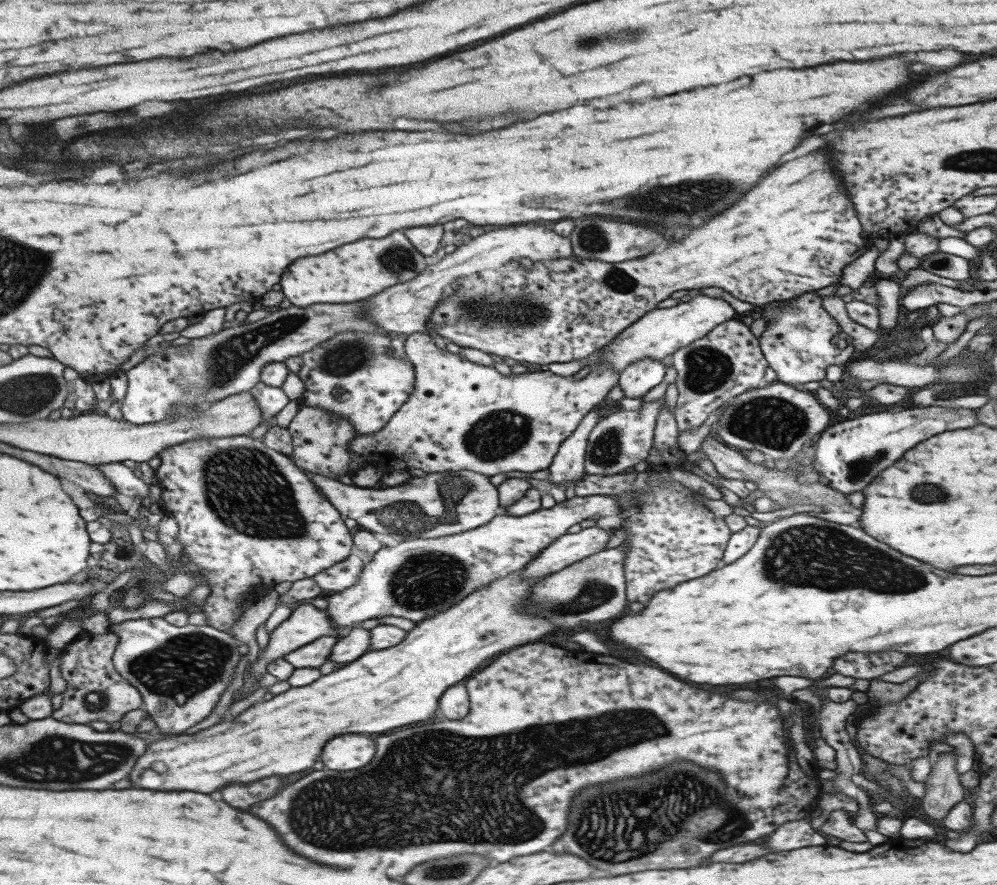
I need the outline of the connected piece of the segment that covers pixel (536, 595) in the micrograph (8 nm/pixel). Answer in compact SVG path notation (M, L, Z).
M626 546L602 549L578 562L565 566L558 572L546 575L530 587L526 612L544 616L558 628L572 628L580 622L602 622L618 618L626 608L624 576Z

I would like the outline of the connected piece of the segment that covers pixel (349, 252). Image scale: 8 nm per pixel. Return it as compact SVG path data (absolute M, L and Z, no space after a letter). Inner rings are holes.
M392 232L390 236L380 240L356 240L320 256L306 256L294 260L294 264L286 268L280 280L280 290L294 306L302 308L318 302L358 302L382 292L382 288L406 282L422 273L427 267L424 257L402 232Z

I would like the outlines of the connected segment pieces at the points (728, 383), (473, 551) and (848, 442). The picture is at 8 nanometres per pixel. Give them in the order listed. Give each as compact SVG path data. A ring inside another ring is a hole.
M741 320L718 324L706 336L690 342L672 354L676 369L678 403L674 417L679 433L695 430L706 422L708 416L736 396L764 387L764 372L769 364L760 348L759 338Z
M584 496L566 499L550 509L538 509L524 516L496 515L490 523L466 532L442 537L416 537L400 541L398 545L382 546L370 562L362 567L358 583L328 598L326 614L338 630L352 628L352 624L397 616L422 622L434 614L448 610L478 588L504 578L510 572L522 570L540 551L568 529L584 520L622 512L618 500L612 496Z
M916 406L902 412L866 414L847 420L822 431L816 444L816 459L812 469L820 472L818 482L845 495L862 489L882 470L894 465L906 450L918 442L956 428L972 428L978 422L977 410L968 408L942 408L942 406Z

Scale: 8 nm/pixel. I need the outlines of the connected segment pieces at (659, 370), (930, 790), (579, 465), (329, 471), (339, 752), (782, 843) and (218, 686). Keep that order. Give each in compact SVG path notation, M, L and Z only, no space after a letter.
M644 358L624 368L617 386L623 390L625 398L642 400L649 390L662 382L665 374L666 366L662 360Z
M952 750L946 754L940 754L938 761L934 765L934 770L930 772L930 778L926 778L926 796L924 796L924 810L930 818L942 820L958 802L968 798L968 793L962 787L960 775L955 764L956 754Z
M592 410L580 422L574 433L560 444L558 453L550 464L550 484L564 484L568 480L579 480L586 475L585 457L588 437L596 427L597 422L602 420L596 410Z
M301 404L298 414L287 430L293 439L292 460L300 470L322 473L326 477L338 480L349 474L347 465L351 462L350 444L358 434L347 421L334 417L321 408L306 407Z
M350 734L328 740L320 758L330 770L358 770L374 758L374 752L376 752L374 740Z
M816 810L812 816L800 820L800 822L790 822L780 826L774 834L770 834L764 842L768 852L782 852L782 850L796 850L804 846L820 846L829 842L810 826L810 820L820 816L820 810Z
M164 617L124 620L120 624L110 622L109 630L118 635L118 644L113 656L115 670L120 673L142 695L144 709L157 723L157 731L166 734L182 734L190 726L202 722L212 714L220 696L235 674L244 647L230 632L210 625L187 624L178 627L168 623Z

